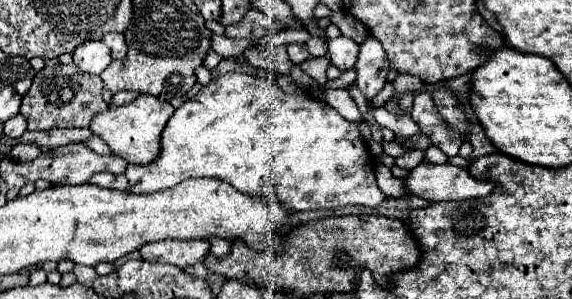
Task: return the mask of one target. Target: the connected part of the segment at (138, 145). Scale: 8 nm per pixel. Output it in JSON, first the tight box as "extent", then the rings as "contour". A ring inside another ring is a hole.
{"extent":[90,95,174,163],"contour":[[[138,95],[132,103],[124,107],[110,107],[104,113],[98,113],[90,121],[90,131],[98,135],[118,157],[126,159],[128,163],[150,163],[160,153],[160,133],[168,119],[172,117],[174,107],[166,101],[156,99],[154,95]]]}

